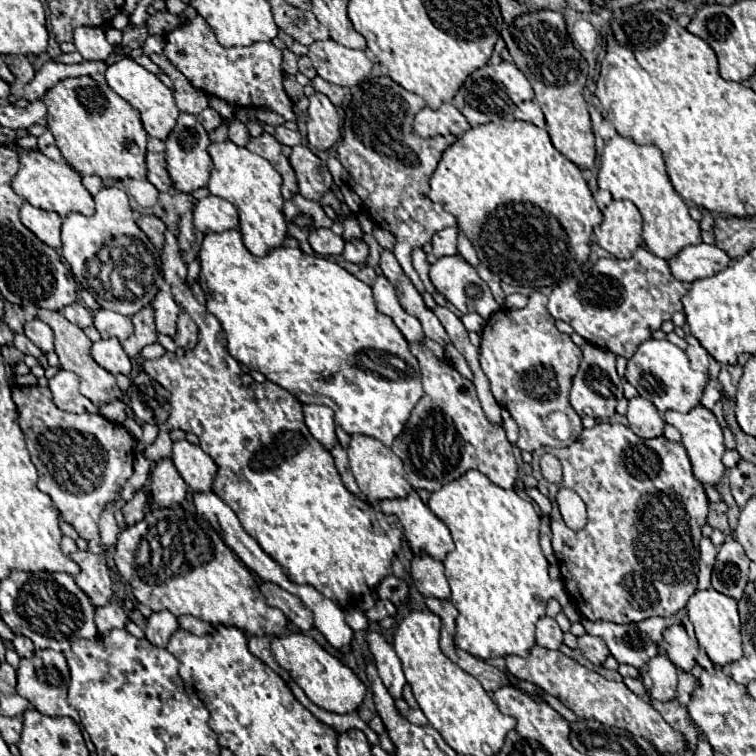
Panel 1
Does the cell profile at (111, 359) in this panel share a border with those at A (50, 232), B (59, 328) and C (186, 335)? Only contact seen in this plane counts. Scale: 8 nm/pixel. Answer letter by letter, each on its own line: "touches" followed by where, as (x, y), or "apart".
A: apart
B: touches (97, 362)
C: apart

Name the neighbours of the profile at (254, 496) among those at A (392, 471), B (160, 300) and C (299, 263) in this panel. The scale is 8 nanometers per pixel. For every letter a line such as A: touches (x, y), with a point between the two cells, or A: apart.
A: touches (371, 502)
B: touches (174, 299)
C: touches (223, 334)

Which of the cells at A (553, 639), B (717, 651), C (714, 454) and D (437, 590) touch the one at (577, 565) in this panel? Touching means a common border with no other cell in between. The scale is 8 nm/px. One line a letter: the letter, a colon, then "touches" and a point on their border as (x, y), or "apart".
A: apart
B: touches (690, 596)
C: touches (691, 465)
D: apart

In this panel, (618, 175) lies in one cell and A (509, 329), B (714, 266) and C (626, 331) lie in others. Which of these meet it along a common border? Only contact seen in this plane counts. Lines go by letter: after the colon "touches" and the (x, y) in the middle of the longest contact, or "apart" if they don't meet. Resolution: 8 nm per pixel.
A: apart
B: touches (683, 248)
C: touches (654, 254)

